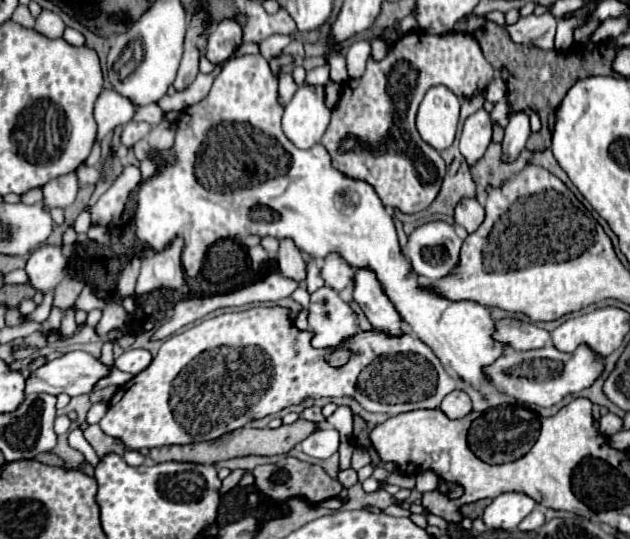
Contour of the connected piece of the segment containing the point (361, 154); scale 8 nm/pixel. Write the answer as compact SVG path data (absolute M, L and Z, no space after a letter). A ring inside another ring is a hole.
M416 30L408 32L396 44L390 46L390 50L382 62L370 60L366 64L366 72L362 78L346 80L342 84L340 100L332 110L330 126L328 126L326 134L322 136L320 144L330 152L332 164L340 172L344 172L346 176L352 176L352 178L362 178L368 184L372 184L376 188L376 194L384 202L384 206L398 208L406 214L420 212L436 198L442 178L446 174L442 156L420 138L420 134L414 126L414 118L416 118L420 100L424 98L428 88L440 86L440 84L450 88L460 100L470 98L476 92L482 92L486 88L486 84L494 78L494 74L496 74L496 70L490 66L490 62L486 62L486 58L482 56L482 50L478 46L478 40L472 34L446 32L446 34L438 36L438 34L424 34L424 32L416 32ZM352 136L358 140L358 146L352 150L344 150L342 144Z

